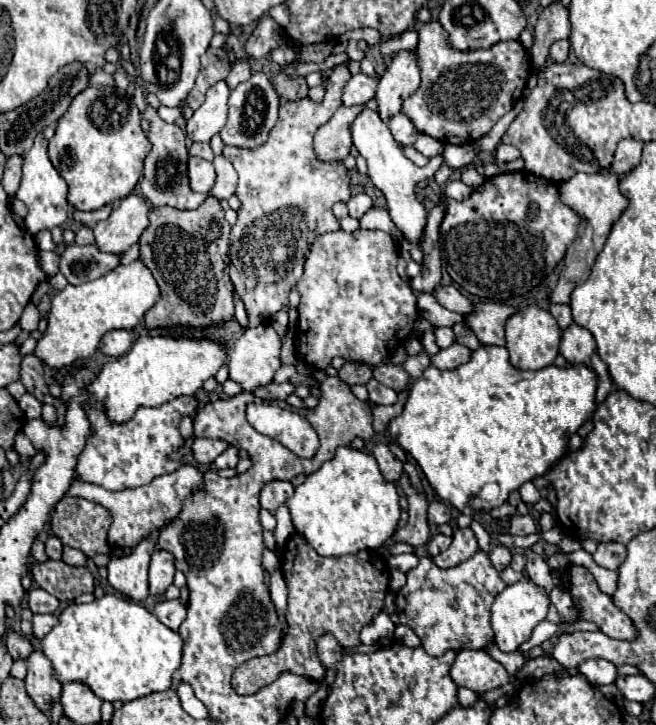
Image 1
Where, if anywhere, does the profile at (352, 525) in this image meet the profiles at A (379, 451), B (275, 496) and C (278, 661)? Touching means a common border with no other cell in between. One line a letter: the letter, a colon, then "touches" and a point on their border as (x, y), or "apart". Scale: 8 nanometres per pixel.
A: touches (379, 468)
B: touches (290, 496)
C: touches (331, 556)

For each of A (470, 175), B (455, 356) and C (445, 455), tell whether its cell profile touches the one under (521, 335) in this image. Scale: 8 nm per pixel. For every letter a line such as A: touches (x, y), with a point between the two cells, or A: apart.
A: apart
B: apart
C: touches (520, 368)

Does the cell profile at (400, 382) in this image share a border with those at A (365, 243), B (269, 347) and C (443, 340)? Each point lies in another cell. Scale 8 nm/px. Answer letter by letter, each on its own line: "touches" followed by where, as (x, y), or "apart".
A: touches (381, 363)
B: apart
C: apart

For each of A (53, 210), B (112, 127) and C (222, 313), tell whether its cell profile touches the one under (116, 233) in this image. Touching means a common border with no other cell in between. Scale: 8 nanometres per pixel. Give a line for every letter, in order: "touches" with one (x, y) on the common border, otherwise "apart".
A: apart
B: touches (123, 198)
C: touches (147, 225)

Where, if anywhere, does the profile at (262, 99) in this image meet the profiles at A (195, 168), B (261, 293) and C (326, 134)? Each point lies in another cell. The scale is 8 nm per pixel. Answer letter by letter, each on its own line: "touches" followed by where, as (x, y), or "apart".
A: apart
B: touches (267, 134)
C: apart

